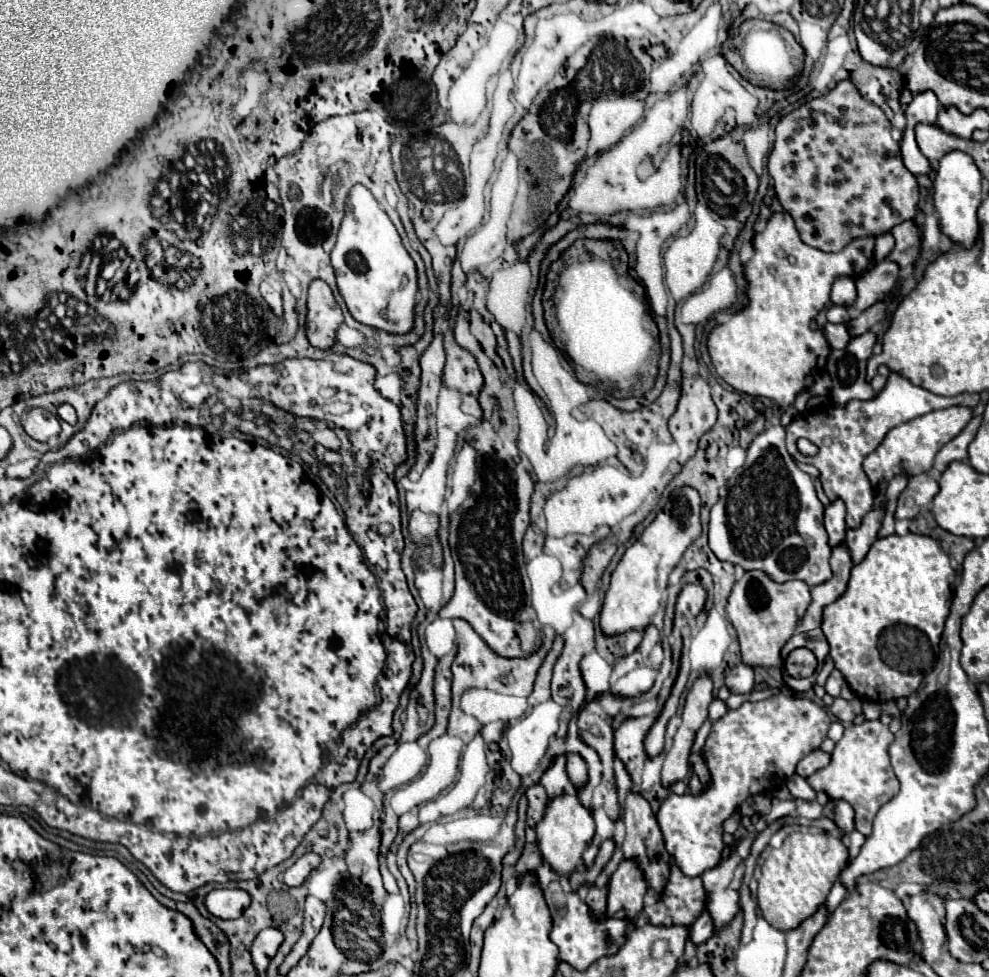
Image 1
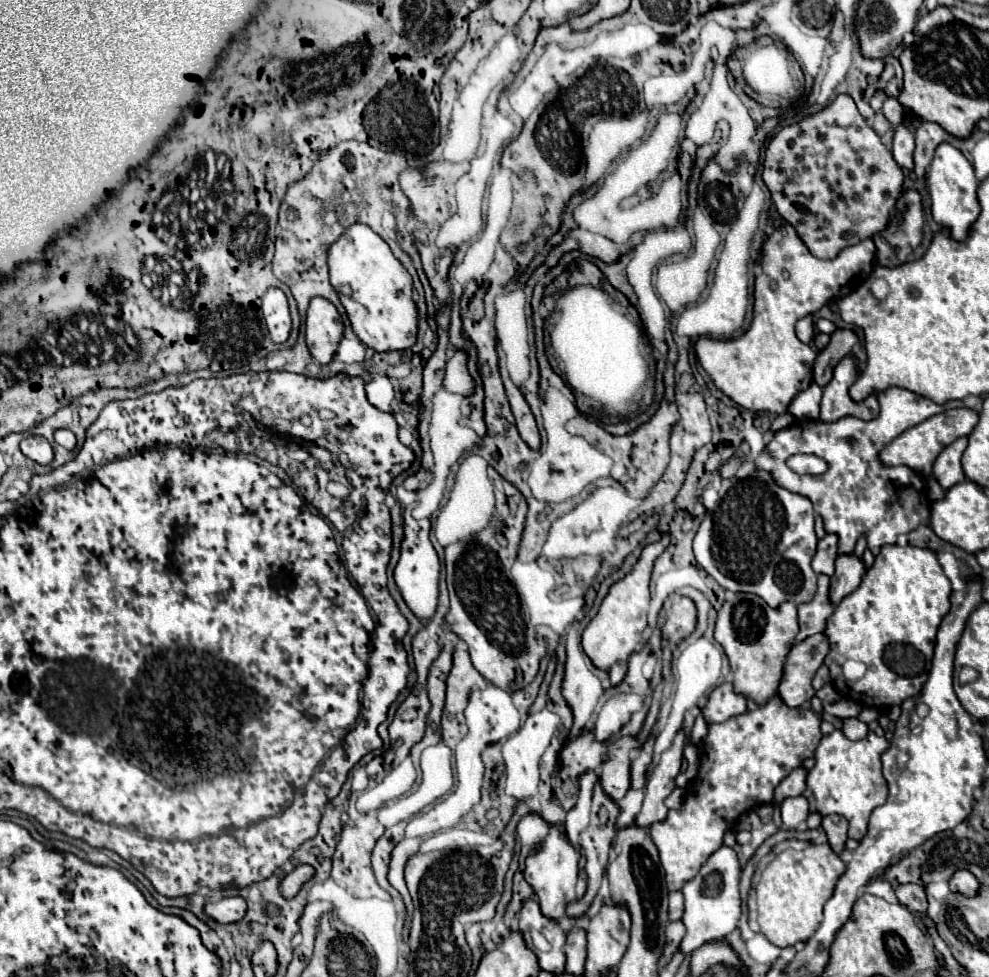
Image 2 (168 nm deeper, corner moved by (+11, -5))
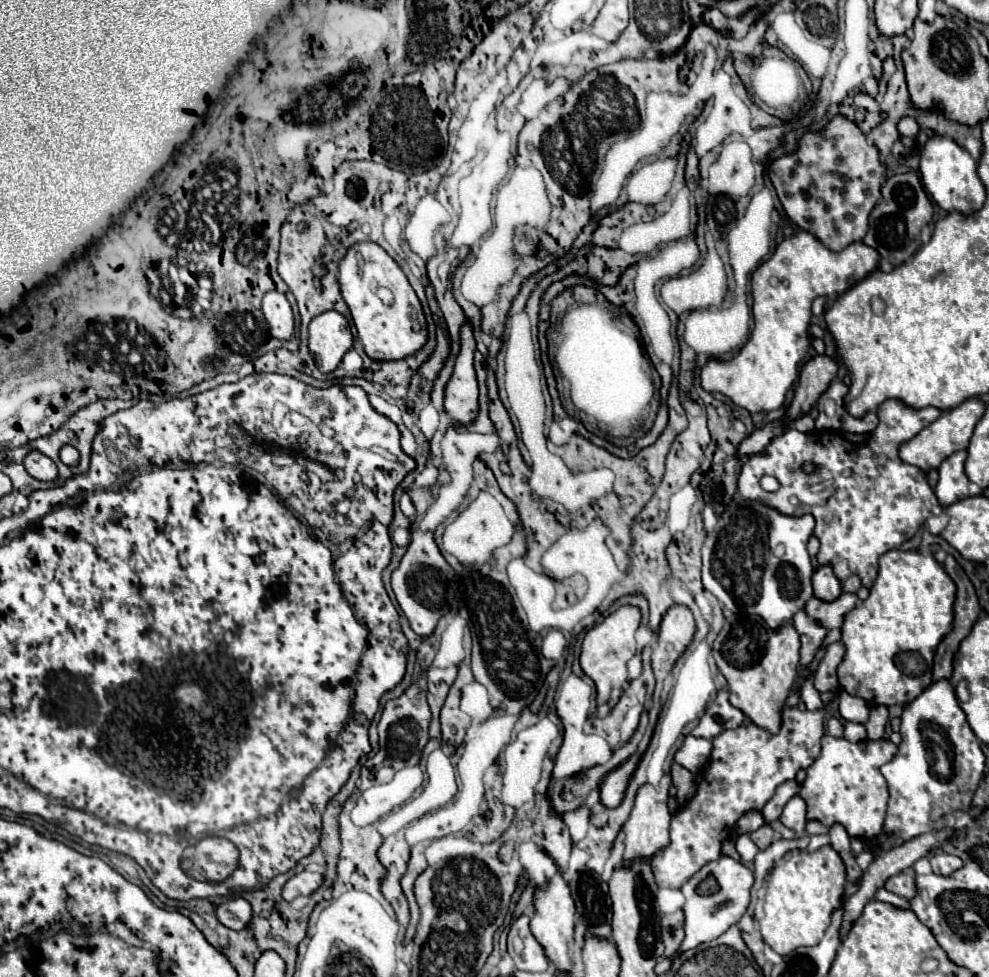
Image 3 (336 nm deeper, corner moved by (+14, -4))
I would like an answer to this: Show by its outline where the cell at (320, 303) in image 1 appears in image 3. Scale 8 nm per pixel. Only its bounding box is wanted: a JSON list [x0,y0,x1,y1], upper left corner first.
[309,310,353,374]

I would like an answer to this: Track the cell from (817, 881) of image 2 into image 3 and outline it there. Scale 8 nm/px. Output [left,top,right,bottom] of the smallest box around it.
[759,846,845,956]

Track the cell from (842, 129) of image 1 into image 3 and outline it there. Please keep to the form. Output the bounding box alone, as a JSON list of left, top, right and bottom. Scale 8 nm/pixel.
[769,116,885,252]

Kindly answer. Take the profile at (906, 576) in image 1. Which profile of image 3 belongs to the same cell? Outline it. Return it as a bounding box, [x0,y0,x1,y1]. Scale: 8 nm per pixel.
[837,548,953,706]

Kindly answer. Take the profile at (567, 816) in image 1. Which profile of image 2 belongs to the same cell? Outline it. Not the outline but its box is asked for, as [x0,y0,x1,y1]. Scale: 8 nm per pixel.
[524,825,580,919]

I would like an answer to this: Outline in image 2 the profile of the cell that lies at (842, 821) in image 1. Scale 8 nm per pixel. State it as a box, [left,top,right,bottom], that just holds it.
[822,815,848,853]

